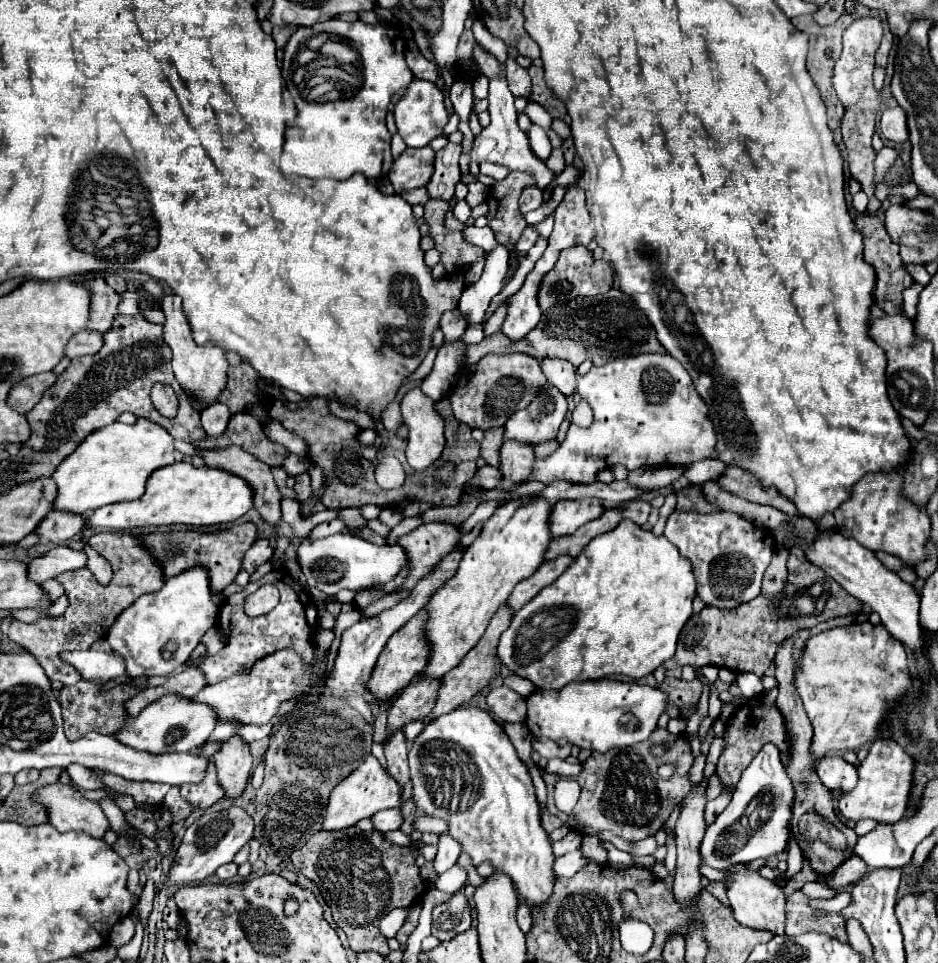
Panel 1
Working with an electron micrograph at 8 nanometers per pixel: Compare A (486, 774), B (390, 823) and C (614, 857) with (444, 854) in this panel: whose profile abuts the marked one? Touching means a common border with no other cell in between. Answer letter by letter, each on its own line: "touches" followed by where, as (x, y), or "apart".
A: touches (455, 839)
B: apart
C: apart

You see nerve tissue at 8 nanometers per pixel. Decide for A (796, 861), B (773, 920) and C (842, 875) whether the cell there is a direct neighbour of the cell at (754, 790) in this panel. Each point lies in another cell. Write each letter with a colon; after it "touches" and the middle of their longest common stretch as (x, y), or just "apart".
A: touches (788, 836)
B: touches (736, 865)
C: apart

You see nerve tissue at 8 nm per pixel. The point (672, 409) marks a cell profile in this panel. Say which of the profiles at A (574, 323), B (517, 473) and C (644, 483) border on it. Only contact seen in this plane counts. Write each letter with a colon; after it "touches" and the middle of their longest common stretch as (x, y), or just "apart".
A: touches (628, 355)
B: touches (532, 468)
C: touches (659, 465)

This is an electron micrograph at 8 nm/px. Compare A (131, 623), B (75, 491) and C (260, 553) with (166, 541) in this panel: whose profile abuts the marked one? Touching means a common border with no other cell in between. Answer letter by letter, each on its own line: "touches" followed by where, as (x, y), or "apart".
A: touches (191, 567)
B: apart
C: touches (246, 551)

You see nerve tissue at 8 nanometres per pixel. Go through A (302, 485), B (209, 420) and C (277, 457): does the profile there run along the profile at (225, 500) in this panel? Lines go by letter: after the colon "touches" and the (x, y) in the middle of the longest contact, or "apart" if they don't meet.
A: apart
B: apart
C: apart

